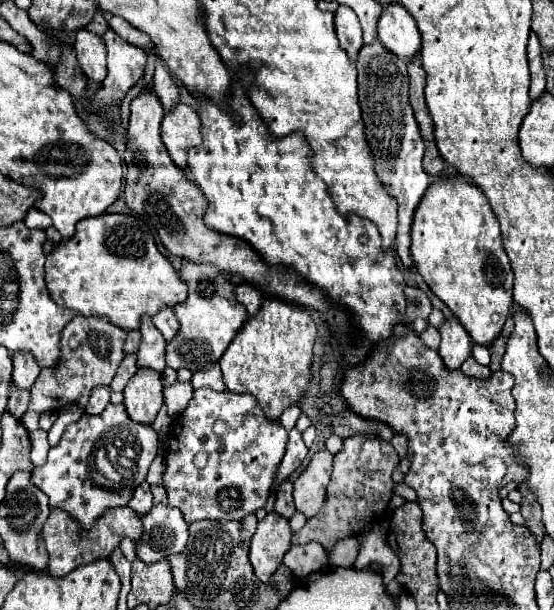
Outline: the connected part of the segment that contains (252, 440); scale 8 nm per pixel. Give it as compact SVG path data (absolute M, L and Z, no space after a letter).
M197 389L183 415L173 419L167 443L169 451L165 457L167 469L163 473L163 487L169 507L177 507L187 523L203 519L239 521L265 505L277 467L285 455L287 431L279 421L269 421L251 395Z

